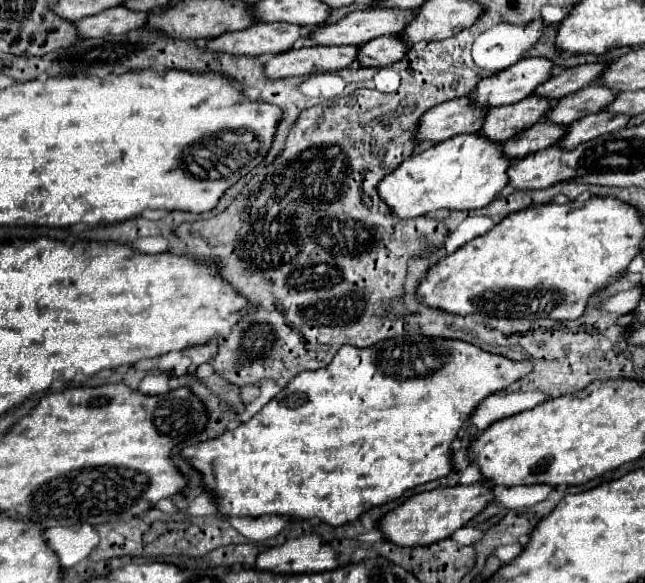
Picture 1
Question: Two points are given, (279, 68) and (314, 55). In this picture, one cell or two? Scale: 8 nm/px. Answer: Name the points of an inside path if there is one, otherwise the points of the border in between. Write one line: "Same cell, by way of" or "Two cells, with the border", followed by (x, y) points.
Same cell, by way of (279, 62)

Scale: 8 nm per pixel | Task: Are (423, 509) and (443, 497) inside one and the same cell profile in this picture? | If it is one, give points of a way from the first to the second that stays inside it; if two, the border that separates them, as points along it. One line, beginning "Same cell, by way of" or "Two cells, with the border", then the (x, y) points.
Same cell, by way of (425, 505)

